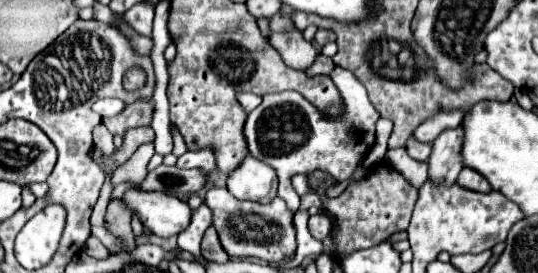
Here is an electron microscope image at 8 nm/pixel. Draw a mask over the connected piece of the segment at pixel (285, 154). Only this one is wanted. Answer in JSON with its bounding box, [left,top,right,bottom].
[243,66,379,212]

